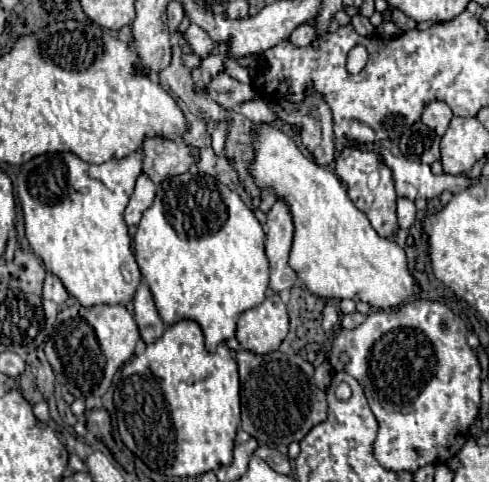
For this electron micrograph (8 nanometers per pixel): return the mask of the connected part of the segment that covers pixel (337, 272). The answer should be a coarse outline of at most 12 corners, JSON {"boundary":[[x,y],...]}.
{"boundary":[[254,123],[250,175],[288,205],[290,267],[376,309],[418,291],[334,173]]}

